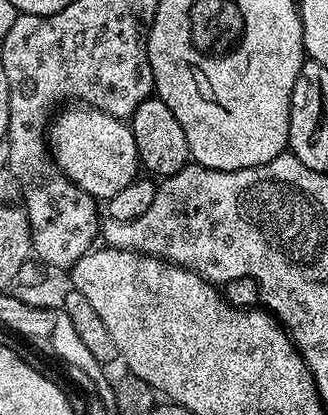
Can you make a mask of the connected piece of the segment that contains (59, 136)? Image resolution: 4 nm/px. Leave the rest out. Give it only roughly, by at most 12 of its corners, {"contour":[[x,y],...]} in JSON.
{"contour":[[69,105],[47,128],[58,169],[98,201],[139,177],[132,126]]}

